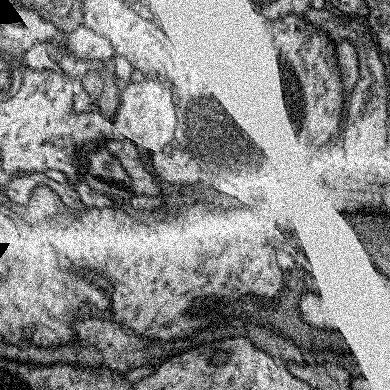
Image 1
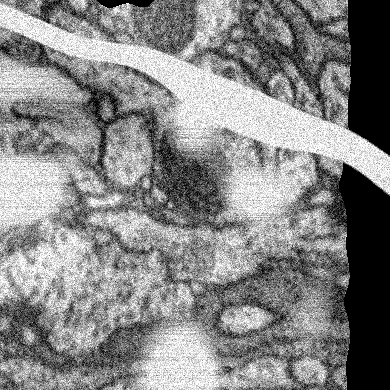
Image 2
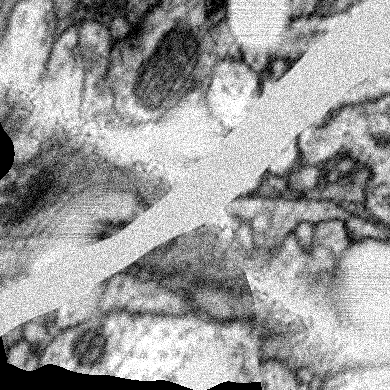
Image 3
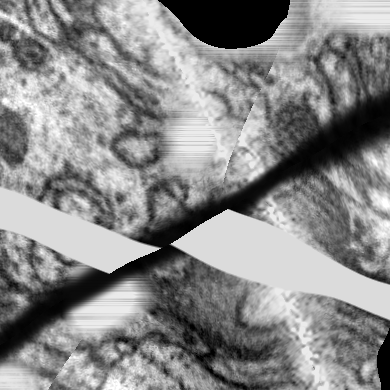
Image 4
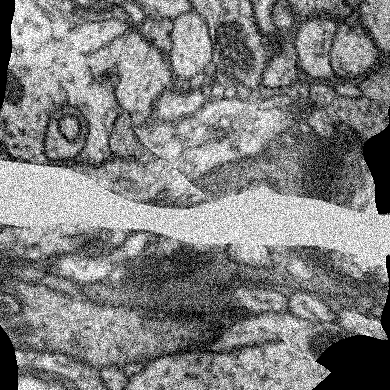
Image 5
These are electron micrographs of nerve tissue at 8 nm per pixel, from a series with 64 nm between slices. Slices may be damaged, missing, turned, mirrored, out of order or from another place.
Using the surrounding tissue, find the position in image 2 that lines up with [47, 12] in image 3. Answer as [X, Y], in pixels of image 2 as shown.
[326, 69]

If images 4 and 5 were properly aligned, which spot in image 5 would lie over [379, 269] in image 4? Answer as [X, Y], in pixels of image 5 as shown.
[366, 271]

